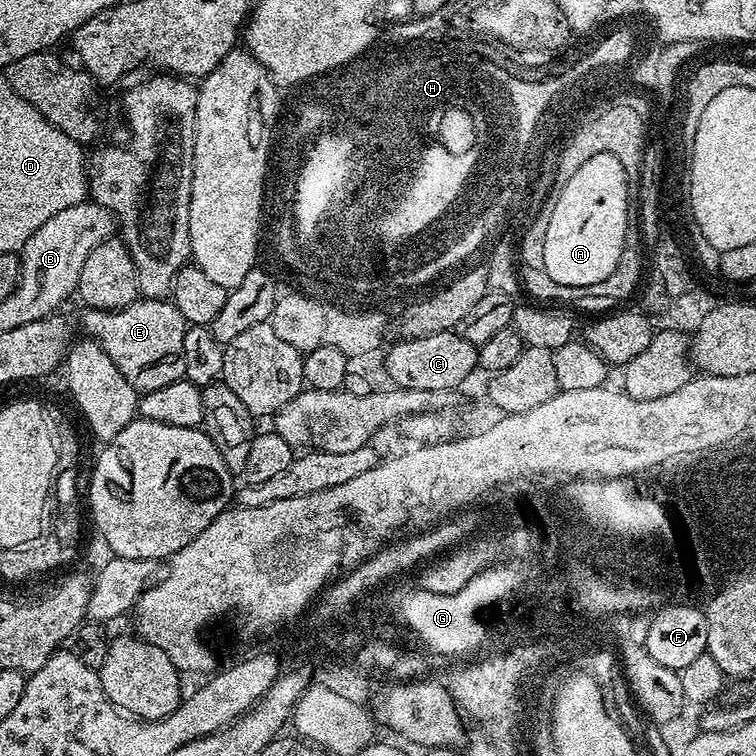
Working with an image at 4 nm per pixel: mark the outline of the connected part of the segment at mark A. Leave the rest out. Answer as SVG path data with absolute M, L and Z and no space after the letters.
M612 153L594 154L570 174L546 226L544 270L563 286L601 284L618 266L628 240L628 176Z

